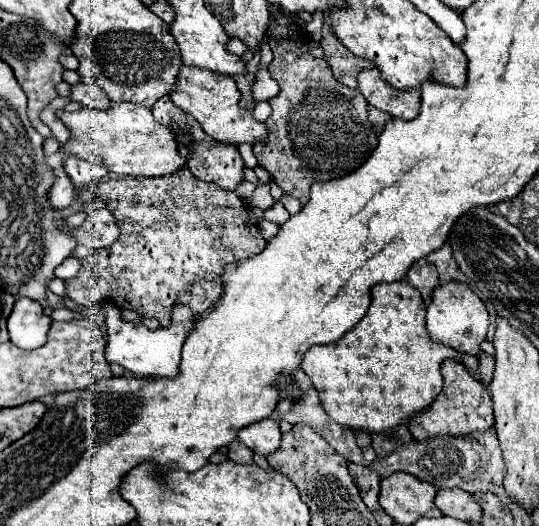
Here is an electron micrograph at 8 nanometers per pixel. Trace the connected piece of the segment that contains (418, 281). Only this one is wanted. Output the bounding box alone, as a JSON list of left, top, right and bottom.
[406,258,440,306]

